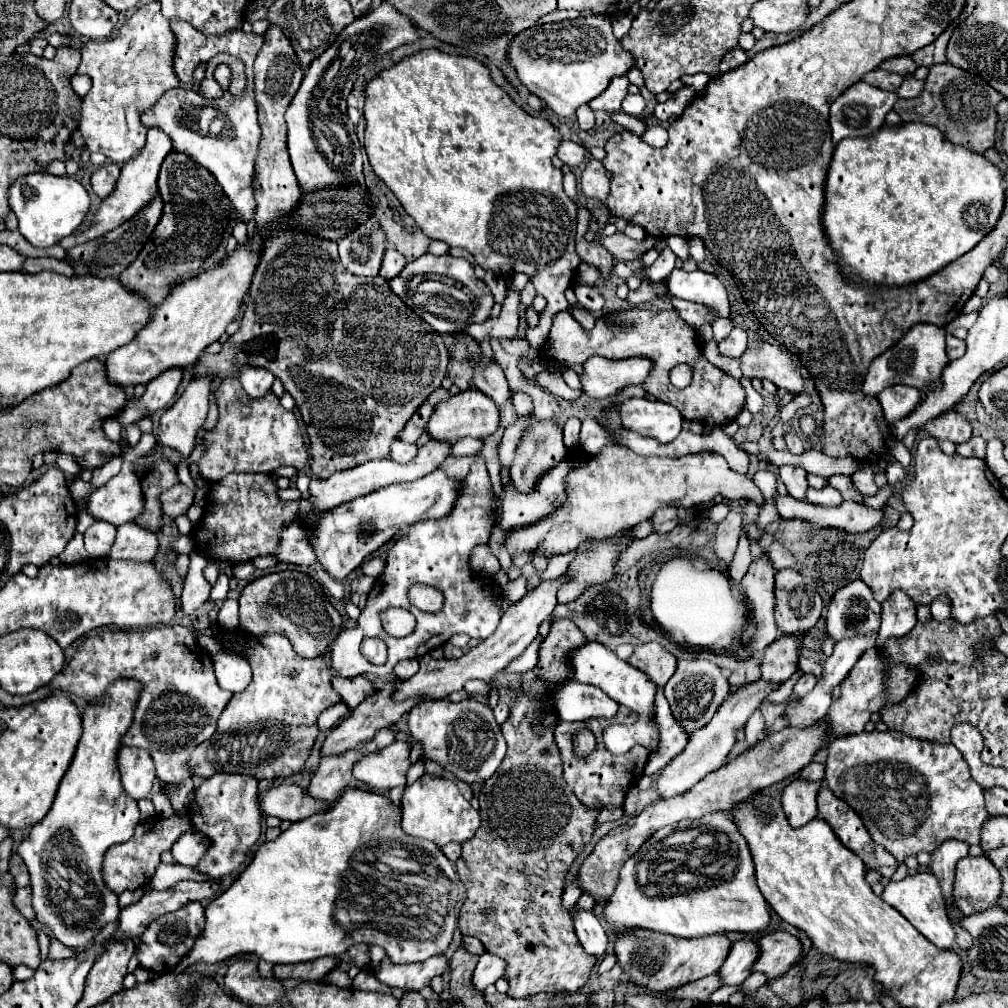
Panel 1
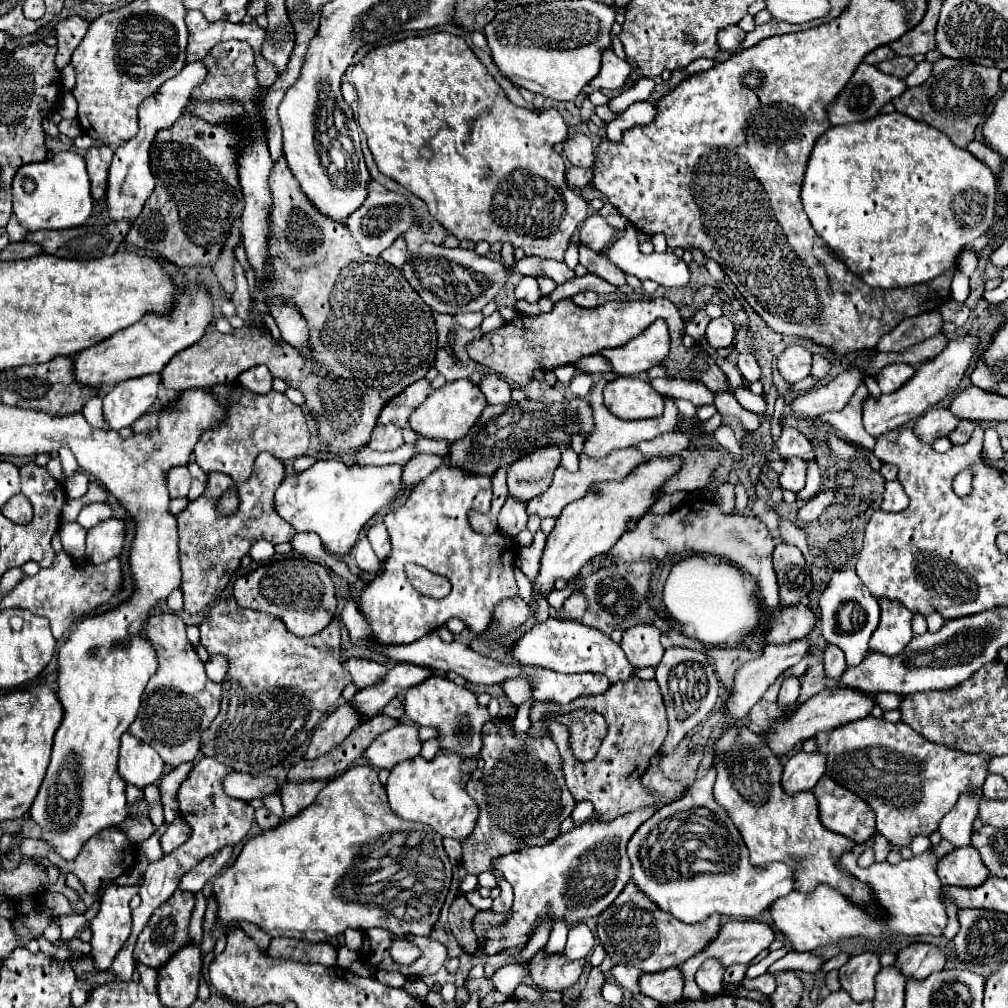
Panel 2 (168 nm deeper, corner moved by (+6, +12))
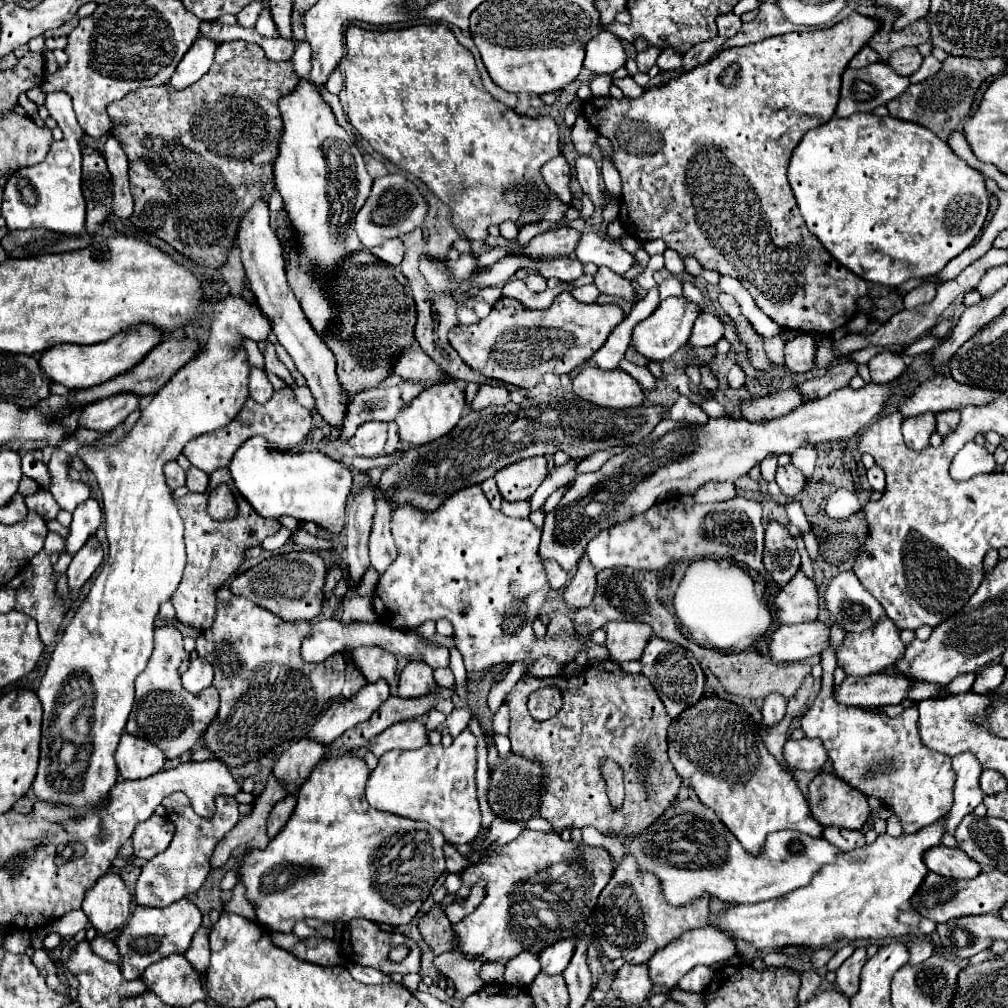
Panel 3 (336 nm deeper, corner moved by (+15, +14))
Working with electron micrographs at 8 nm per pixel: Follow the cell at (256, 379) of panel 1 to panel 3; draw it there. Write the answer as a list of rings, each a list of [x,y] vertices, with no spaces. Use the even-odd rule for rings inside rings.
[[[253,368],[253,374],[249,378],[249,394],[259,404],[269,402],[271,396],[273,396],[273,386],[271,386],[267,374],[263,370],[259,370],[259,368]]]

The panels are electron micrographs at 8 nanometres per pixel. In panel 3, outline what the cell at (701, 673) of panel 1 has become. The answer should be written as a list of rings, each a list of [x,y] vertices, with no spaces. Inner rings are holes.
[[[651,636],[639,662],[641,662],[641,674],[645,674],[651,680],[653,688],[657,690],[657,694],[663,700],[671,718],[679,716],[685,708],[689,708],[689,704],[695,704],[705,694],[703,692],[705,674],[703,674],[699,662],[693,658],[691,652],[687,652],[683,646],[679,646],[675,642]]]

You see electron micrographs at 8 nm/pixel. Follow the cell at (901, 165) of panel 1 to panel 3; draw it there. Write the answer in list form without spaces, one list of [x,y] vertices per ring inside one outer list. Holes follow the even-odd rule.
[[[853,114],[849,118],[833,116],[827,124],[821,124],[817,128],[809,130],[801,138],[799,146],[793,150],[793,156],[789,162],[789,184],[793,188],[793,194],[797,198],[801,216],[803,216],[809,232],[819,238],[819,242],[827,248],[827,252],[841,266],[849,268],[863,280],[871,280],[871,282],[877,282],[883,286],[899,286],[911,278],[929,278],[929,276],[935,276],[937,272],[941,272],[951,258],[955,258],[957,254],[961,254],[965,248],[969,248],[973,244],[973,240],[977,238],[977,234],[983,228],[985,216],[989,211],[989,192],[985,188],[985,176],[979,170],[967,166],[959,156],[955,156],[951,152],[947,142],[937,138],[931,130],[925,130],[921,124],[897,120],[891,116],[885,116],[885,118],[879,118],[875,114]]]

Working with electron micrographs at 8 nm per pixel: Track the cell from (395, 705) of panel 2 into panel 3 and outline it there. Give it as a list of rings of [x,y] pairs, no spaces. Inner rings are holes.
[[[369,646],[369,648],[357,648],[351,652],[353,662],[357,664],[357,668],[363,672],[363,676],[369,682],[377,682],[377,680],[387,680],[390,686],[390,695],[396,696],[397,692],[397,656],[383,650],[381,646]]]

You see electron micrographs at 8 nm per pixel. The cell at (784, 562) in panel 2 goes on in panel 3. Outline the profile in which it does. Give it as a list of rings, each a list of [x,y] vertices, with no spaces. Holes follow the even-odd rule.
[[[775,520],[765,524],[763,564],[771,574],[773,582],[777,582],[779,586],[785,586],[787,580],[793,578],[801,566],[793,534],[787,526]]]

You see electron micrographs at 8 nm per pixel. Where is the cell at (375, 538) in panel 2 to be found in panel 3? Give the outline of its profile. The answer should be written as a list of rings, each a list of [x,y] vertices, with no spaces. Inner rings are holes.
[[[379,496],[375,500],[377,514],[373,520],[373,532],[369,538],[369,554],[371,554],[371,566],[383,574],[387,566],[397,558],[397,548],[391,536],[389,520],[391,520],[391,504],[387,496]]]

